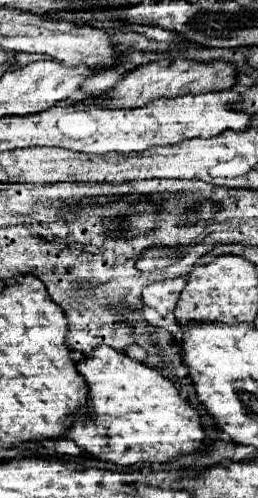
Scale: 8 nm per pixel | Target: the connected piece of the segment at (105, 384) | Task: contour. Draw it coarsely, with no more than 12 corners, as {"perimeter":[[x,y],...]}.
{"perimeter":[[101,345],[65,437],[131,467],[201,449],[175,383]]}

